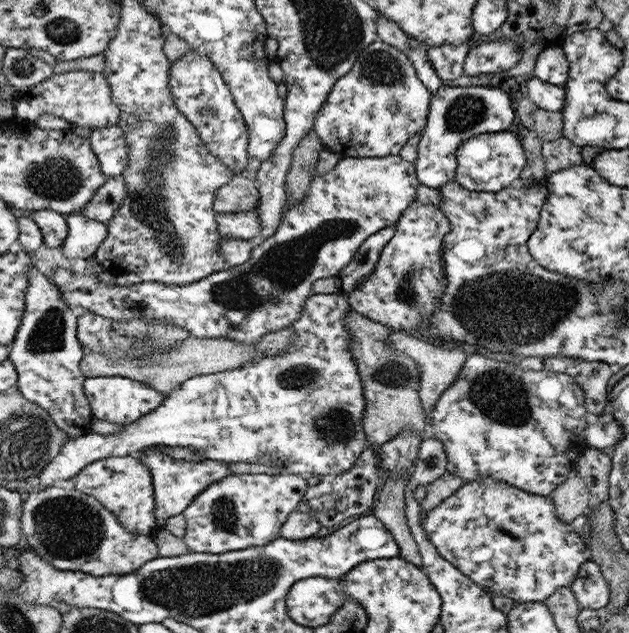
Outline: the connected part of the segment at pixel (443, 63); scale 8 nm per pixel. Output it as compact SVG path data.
M442 44L427 49L428 59L442 80L456 80L464 74L465 60L471 48L468 44Z

